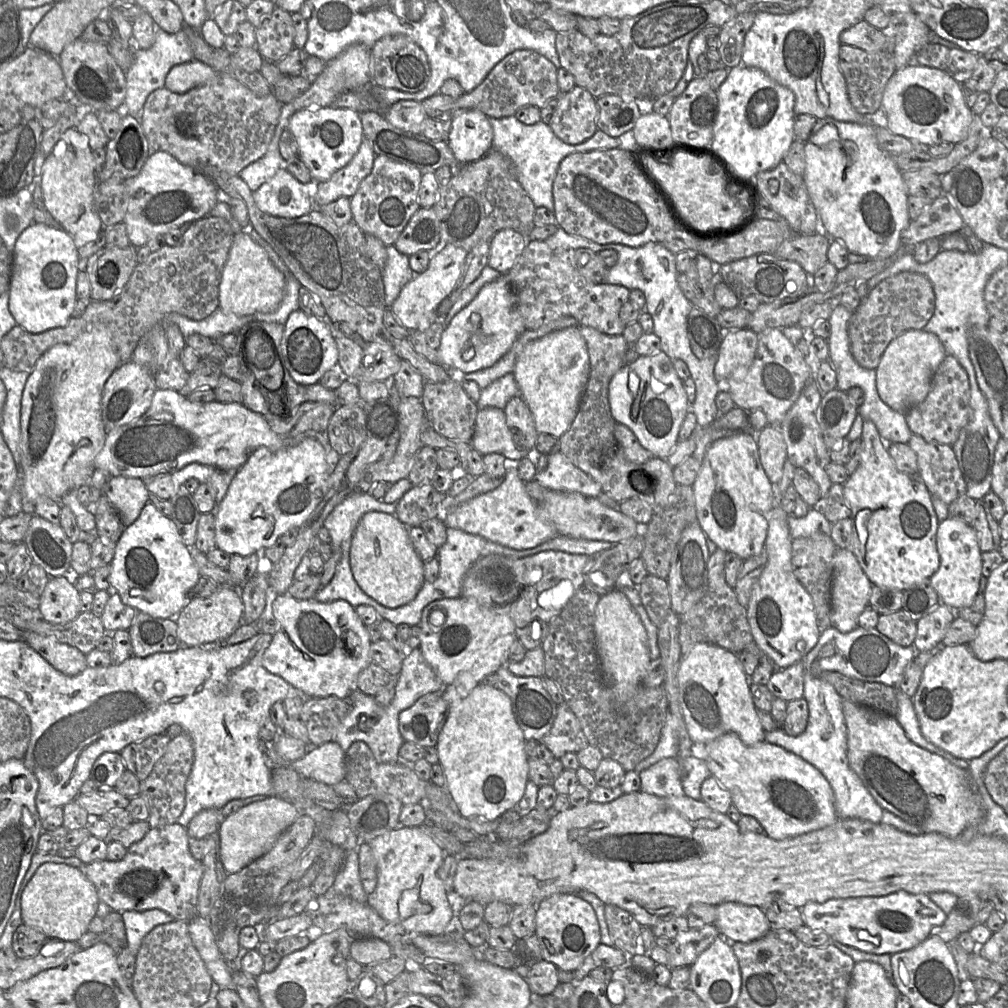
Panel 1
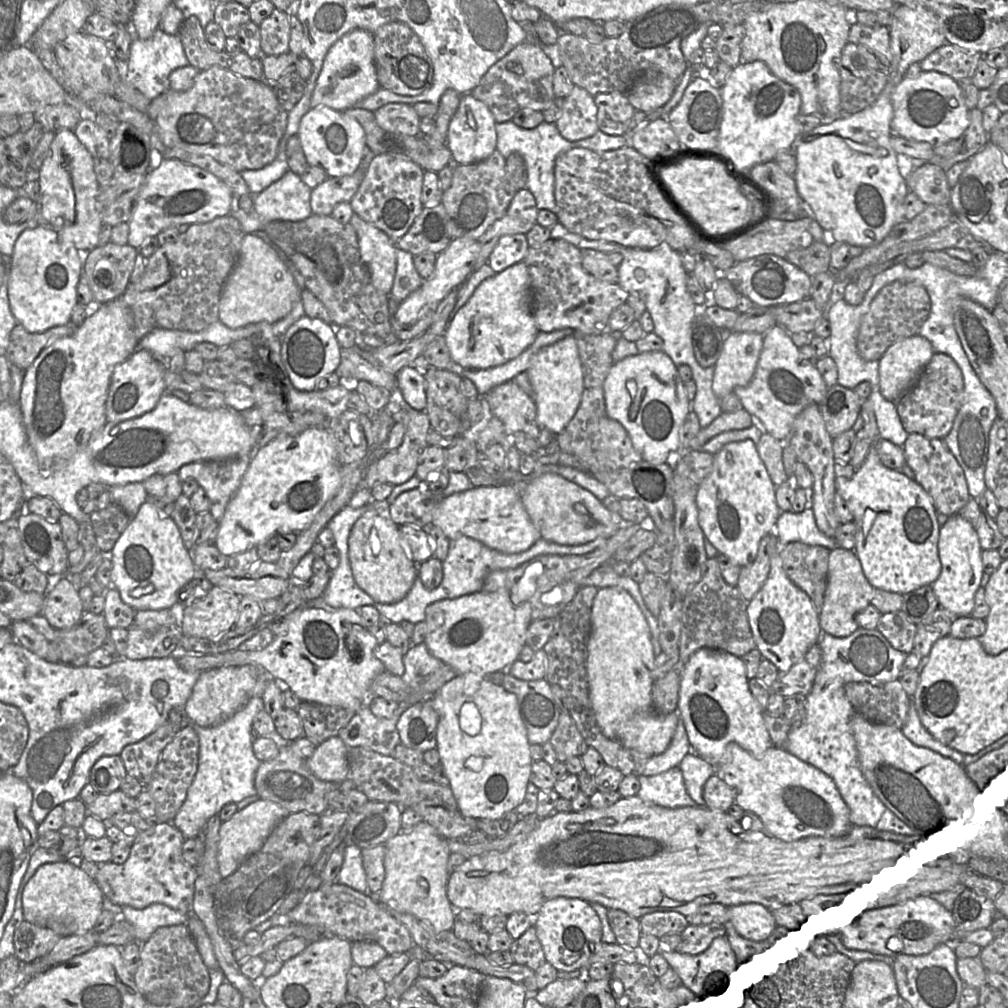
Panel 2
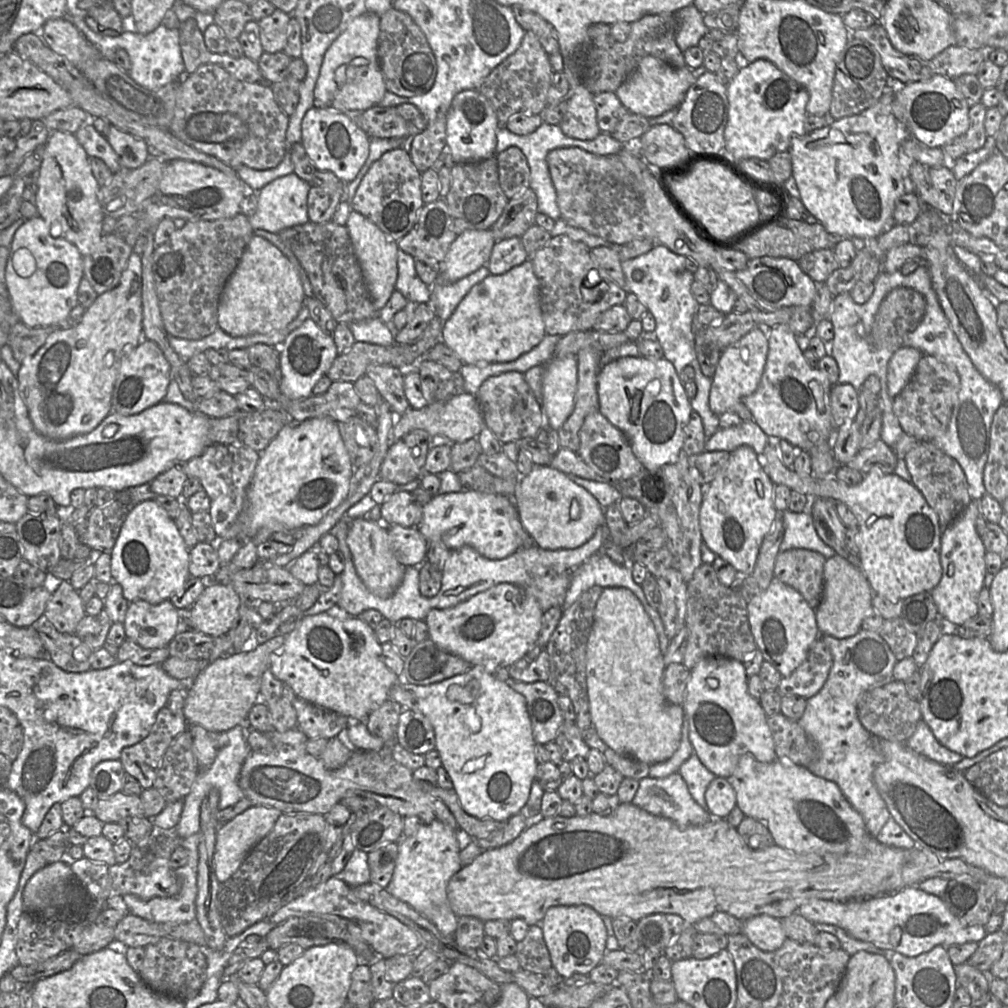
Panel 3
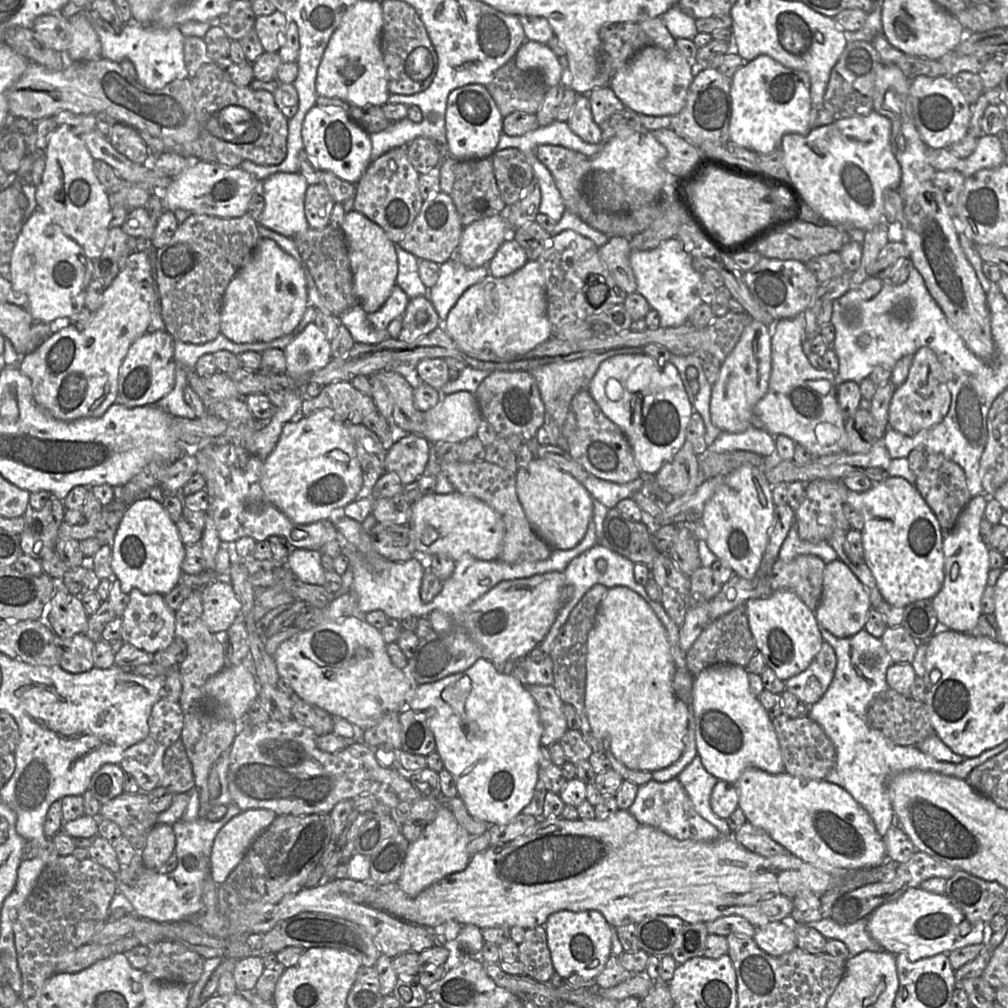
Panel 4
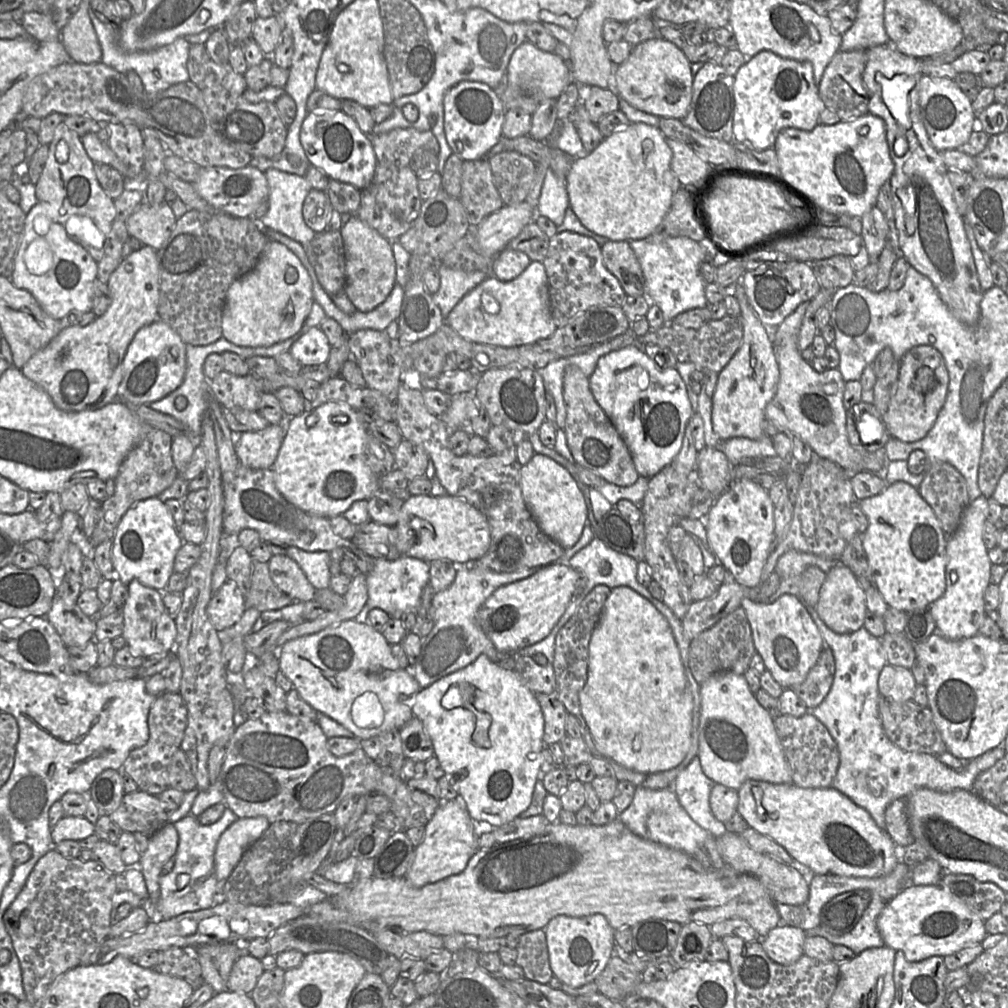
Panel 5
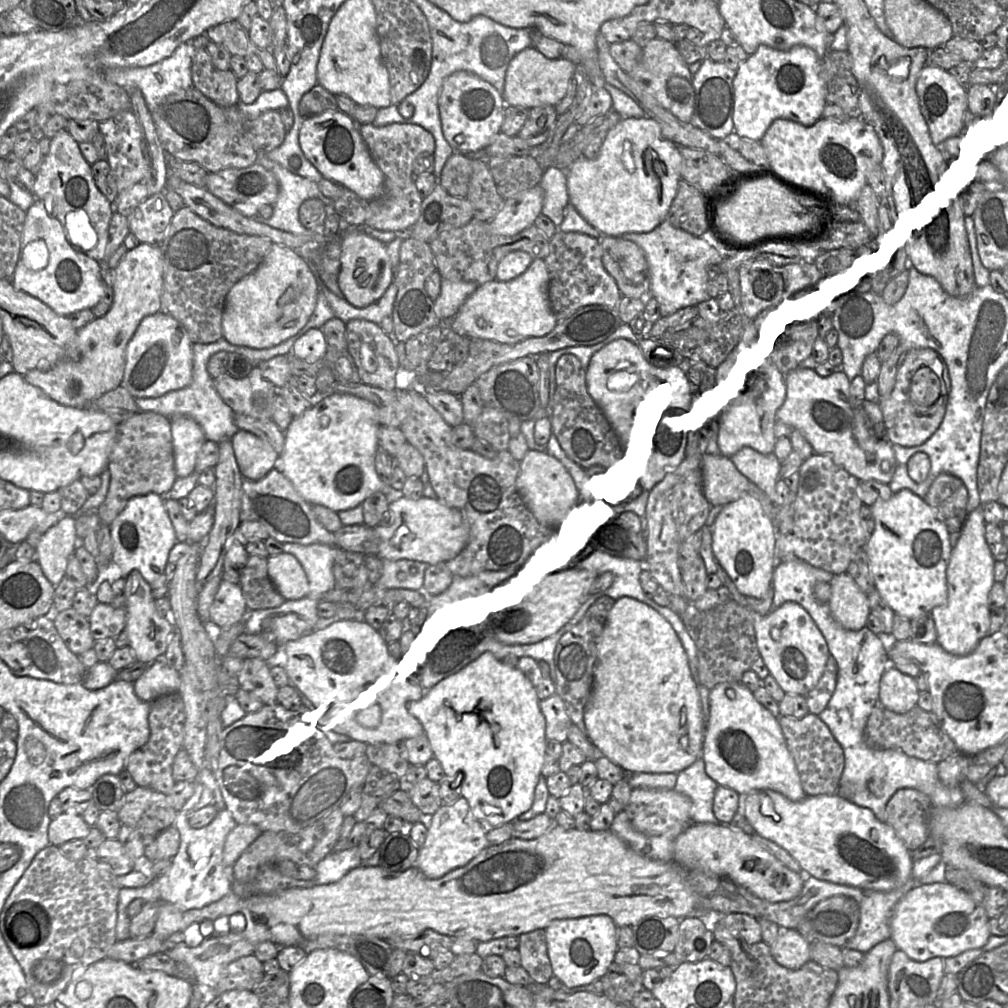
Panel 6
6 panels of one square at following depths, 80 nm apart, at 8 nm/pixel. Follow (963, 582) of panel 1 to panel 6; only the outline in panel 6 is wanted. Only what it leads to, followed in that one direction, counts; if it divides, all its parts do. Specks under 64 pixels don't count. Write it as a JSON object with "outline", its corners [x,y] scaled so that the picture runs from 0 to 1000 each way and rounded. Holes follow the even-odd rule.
{"outline":[[[974,501],[959,510],[951,534],[944,544],[938,564],[939,596],[938,599],[928,602],[922,608],[928,619],[929,638],[938,647],[947,651],[957,651],[966,646],[972,635],[979,631],[982,621],[981,588],[987,577],[987,557],[977,536],[977,520]]]}

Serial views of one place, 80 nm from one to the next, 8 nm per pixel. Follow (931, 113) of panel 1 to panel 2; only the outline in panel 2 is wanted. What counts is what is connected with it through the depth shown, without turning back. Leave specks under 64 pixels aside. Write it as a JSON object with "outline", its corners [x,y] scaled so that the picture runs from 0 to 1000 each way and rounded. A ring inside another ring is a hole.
{"outline":[[[930,70],[897,76],[885,93],[885,133],[923,142],[926,146],[952,137],[961,125],[961,108],[949,81]]]}

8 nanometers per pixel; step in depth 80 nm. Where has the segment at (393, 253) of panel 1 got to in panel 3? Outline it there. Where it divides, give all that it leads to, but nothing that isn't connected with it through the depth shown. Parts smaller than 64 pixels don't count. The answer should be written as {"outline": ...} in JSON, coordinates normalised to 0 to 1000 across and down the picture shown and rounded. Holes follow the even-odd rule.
{"outline":[[[395,247],[394,266],[392,287],[406,300],[425,301],[427,297],[427,285],[415,275],[412,267],[412,257],[407,252]]]}

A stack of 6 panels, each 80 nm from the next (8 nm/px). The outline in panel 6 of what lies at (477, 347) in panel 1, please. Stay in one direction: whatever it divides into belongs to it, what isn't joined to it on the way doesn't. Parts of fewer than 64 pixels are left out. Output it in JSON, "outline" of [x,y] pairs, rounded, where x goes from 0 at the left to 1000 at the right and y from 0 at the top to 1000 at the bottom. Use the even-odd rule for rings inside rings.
{"outline":[[[530,257],[520,271],[506,279],[490,277],[476,283],[456,305],[450,316],[443,316],[456,333],[510,341],[539,334],[555,320],[545,302],[545,272],[540,257]]]}

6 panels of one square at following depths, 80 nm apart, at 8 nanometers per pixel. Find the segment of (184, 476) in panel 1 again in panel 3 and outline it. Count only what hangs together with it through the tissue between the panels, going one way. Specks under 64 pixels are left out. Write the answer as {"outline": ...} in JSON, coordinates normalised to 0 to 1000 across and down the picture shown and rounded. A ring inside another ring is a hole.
{"outline":[[[210,440],[200,450],[181,461],[187,472],[197,475],[208,495],[207,510],[217,535],[224,535],[224,529],[240,508],[247,481],[250,477],[257,449],[243,441]]]}

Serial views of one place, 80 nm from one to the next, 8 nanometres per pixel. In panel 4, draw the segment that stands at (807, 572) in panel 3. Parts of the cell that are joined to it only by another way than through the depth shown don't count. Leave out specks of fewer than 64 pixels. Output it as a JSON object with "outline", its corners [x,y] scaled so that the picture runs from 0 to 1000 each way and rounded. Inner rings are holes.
{"outline":[[[807,550],[793,551],[783,558],[772,554],[766,563],[765,583],[788,587],[809,607],[815,590],[818,562]]]}

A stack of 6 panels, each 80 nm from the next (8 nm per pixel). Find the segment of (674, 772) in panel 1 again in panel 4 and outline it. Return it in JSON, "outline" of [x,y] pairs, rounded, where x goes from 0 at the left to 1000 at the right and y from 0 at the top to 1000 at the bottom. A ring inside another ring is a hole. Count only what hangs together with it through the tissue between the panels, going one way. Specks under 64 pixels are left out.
{"outline":[[[672,772],[662,776],[651,776],[646,773],[634,779],[631,791],[622,804],[634,816],[652,821],[672,833],[706,835],[714,830],[713,824],[689,805]]]}

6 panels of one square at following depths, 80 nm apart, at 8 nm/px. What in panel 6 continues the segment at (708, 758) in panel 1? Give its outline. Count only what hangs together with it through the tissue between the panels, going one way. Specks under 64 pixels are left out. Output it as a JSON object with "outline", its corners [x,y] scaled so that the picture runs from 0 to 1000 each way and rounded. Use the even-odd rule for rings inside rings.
{"outline":[[[754,784],[736,790],[739,811],[749,825],[778,841],[797,864],[813,873],[854,882],[884,884],[905,872],[906,853],[903,844],[880,816],[873,815],[862,802],[851,800],[830,787],[800,790],[787,796],[767,784]]]}

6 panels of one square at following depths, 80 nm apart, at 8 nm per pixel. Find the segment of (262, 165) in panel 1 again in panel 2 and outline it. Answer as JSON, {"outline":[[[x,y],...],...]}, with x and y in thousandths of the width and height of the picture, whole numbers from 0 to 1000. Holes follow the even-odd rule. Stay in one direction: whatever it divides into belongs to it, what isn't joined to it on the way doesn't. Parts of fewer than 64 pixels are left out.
{"outline":[[[278,140],[275,154],[269,162],[259,168],[245,168],[237,172],[244,181],[249,193],[255,193],[268,183],[278,178],[285,169],[284,143],[282,143],[282,140]]]}

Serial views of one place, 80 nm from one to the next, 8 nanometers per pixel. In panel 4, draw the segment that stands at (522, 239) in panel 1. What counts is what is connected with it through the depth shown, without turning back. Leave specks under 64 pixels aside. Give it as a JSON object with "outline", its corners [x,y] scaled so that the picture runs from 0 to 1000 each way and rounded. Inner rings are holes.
{"outline":[[[504,235],[494,246],[483,265],[486,273],[499,276],[517,267],[523,260],[520,247],[508,235]]]}

